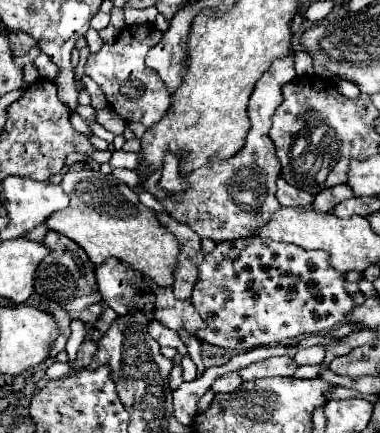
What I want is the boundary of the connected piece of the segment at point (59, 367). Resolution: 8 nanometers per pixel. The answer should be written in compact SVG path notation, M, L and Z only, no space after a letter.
M56 361L54 364L52 364L47 370L46 374L44 376L44 382L41 384L41 387L48 382L48 380L59 378L65 374L67 374L70 370L69 362L59 362Z

